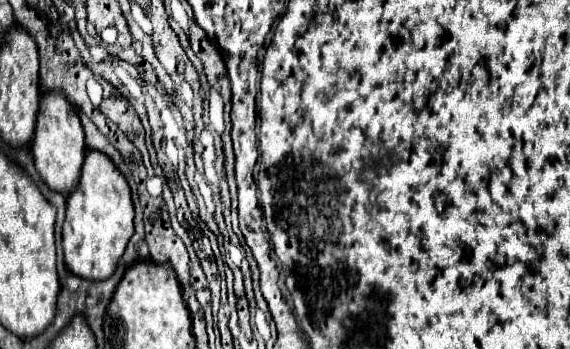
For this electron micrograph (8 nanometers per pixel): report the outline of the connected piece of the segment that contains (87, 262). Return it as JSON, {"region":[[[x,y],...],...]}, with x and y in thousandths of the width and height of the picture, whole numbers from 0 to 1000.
{"region":[[[153,433],[139,536],[118,564],[118,628],[111,639],[111,719],[118,765],[156,805],[184,805],[202,777],[209,736],[216,736],[219,708],[233,673],[233,576],[219,507],[202,484],[195,456],[177,433]]]}

